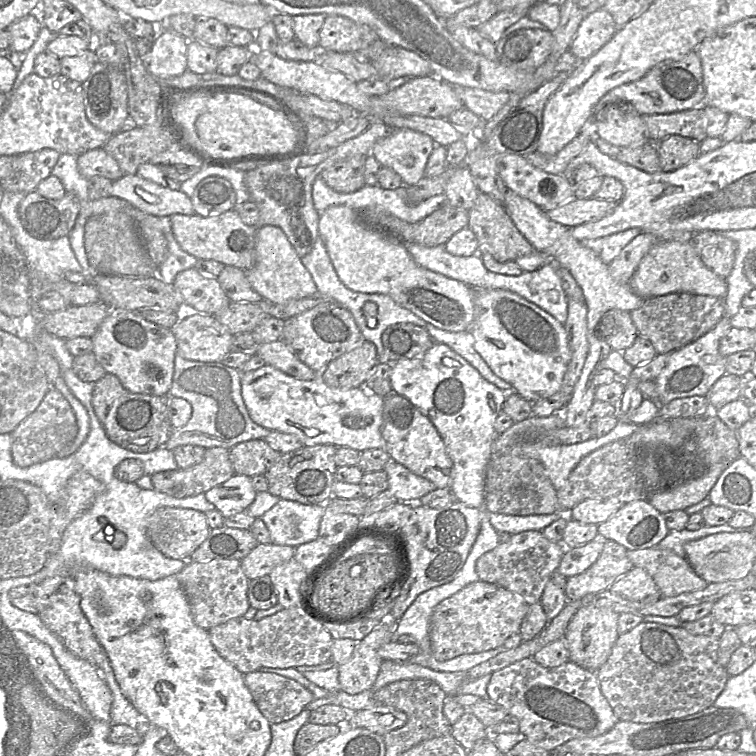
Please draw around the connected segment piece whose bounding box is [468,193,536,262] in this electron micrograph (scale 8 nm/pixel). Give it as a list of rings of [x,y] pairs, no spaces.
[[[480,193],[474,206],[469,211],[468,227],[478,240],[478,254],[489,253],[499,262],[515,261],[517,258],[536,251],[530,242],[517,229],[508,215],[503,203],[487,194]]]

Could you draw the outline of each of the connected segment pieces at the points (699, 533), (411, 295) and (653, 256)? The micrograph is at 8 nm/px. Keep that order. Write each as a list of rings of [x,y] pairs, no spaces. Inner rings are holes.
[[[728,524],[720,526],[704,526],[699,530],[671,530],[668,535],[654,547],[669,549],[679,556],[685,557],[684,546],[687,542],[720,533],[744,533],[752,531],[752,527],[733,528]]]
[[[343,205],[328,207],[320,213],[319,236],[337,275],[349,289],[387,294],[397,304],[439,329],[469,331],[474,318],[474,289],[418,265],[402,240],[367,223],[361,211]]]
[[[659,240],[653,245],[642,258],[629,286],[635,295],[644,300],[670,293],[689,293],[724,300],[727,294],[726,279],[705,266],[689,241],[677,240]]]

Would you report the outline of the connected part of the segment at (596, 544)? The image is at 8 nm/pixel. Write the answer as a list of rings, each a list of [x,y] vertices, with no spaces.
[[[597,538],[584,545],[566,549],[557,572],[566,578],[585,572],[597,561],[603,548],[604,541]]]

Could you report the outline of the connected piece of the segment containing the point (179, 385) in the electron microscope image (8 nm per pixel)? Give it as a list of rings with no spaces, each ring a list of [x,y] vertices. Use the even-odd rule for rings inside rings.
[[[177,352],[169,396],[187,400],[192,406],[192,415],[185,426],[173,430],[164,447],[170,451],[183,445],[230,450],[241,442],[265,439],[271,430],[250,418],[241,394],[241,375],[239,369],[228,367],[222,362],[187,360]]]

